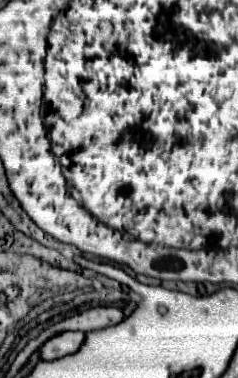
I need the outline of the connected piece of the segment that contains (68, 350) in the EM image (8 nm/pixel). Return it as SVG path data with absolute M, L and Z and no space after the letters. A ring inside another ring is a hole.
M68 331L68 333L56 335L54 339L44 343L42 359L52 361L52 359L60 359L60 357L72 355L72 353L76 353L82 347L84 339L86 339L86 335L80 333L80 331Z

